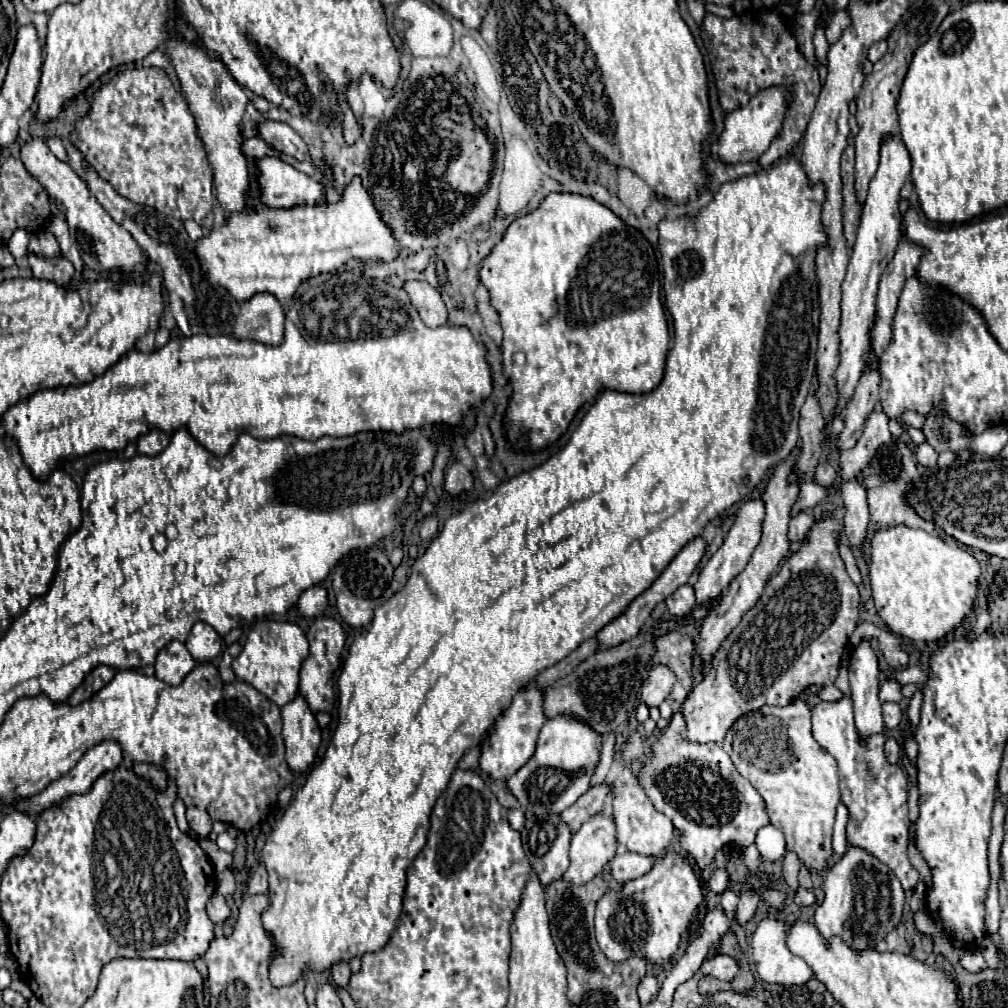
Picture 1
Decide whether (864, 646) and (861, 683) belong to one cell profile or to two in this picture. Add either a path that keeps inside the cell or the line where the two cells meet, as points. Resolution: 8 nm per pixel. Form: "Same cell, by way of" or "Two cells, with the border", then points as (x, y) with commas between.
Same cell, by way of (864, 665)

